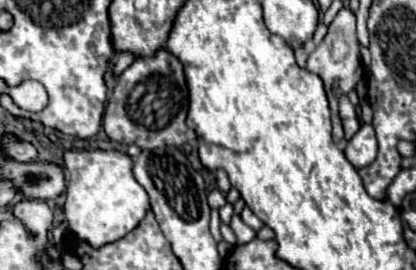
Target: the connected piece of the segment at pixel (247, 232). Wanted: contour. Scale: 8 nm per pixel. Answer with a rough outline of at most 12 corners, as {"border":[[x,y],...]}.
{"border":[[237,214],[231,220],[237,244],[257,236]]}

